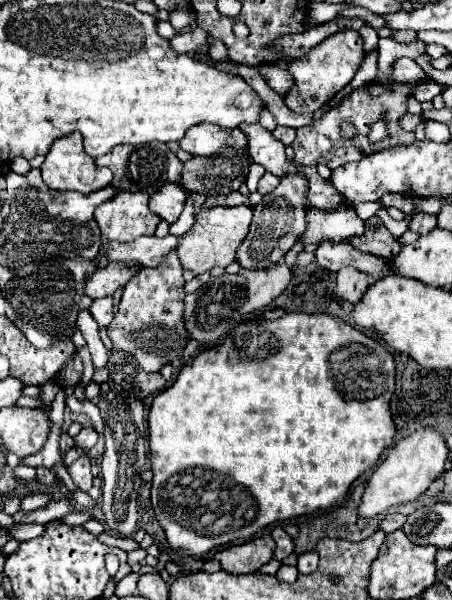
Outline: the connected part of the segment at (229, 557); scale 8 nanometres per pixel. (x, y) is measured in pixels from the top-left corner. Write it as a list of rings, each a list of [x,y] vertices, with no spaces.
[[[259,536],[247,544],[231,546],[215,554],[221,568],[229,574],[253,574],[273,558],[275,542],[271,536]]]

